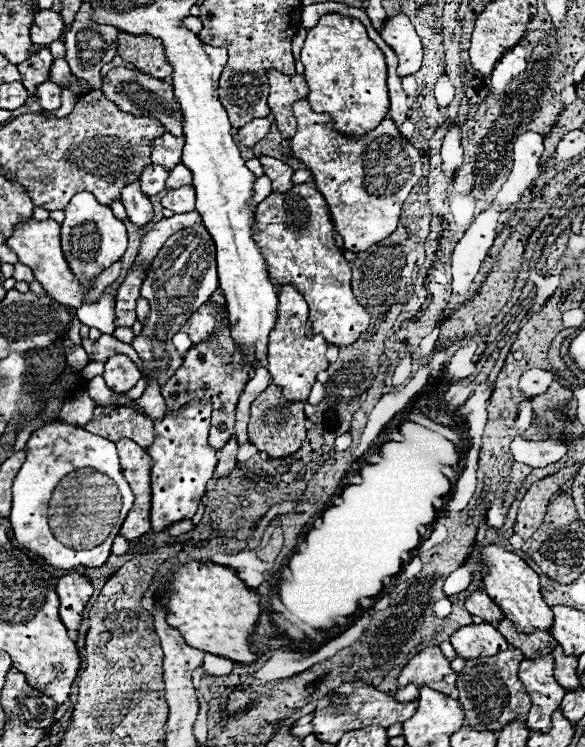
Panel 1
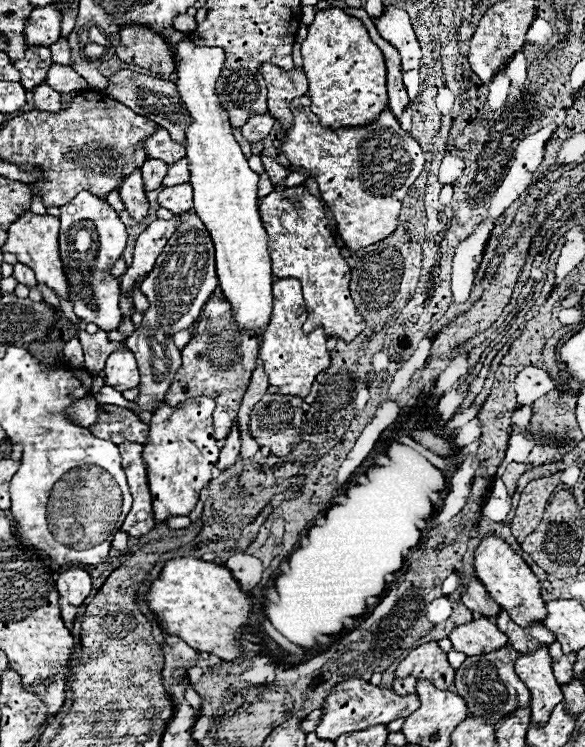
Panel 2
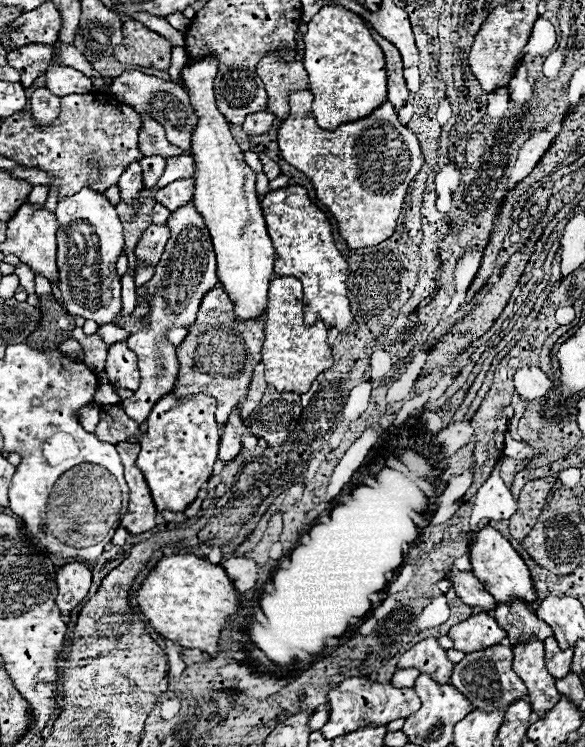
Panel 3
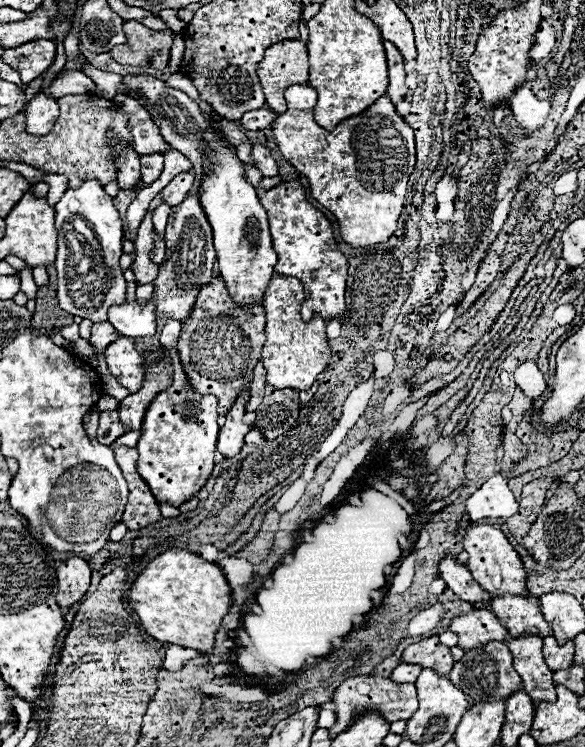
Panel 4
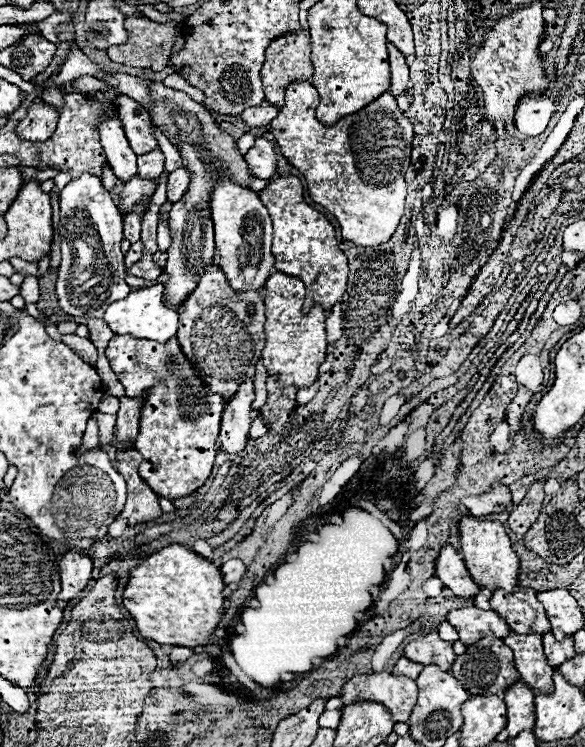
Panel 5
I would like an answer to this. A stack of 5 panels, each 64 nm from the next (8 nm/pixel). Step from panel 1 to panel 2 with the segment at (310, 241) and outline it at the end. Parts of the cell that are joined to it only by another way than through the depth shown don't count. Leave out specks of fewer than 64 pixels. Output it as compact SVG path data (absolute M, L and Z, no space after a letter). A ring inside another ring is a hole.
M292 186L270 192L258 206L262 226L268 236L268 250L272 258L272 274L276 278L298 278L308 308L304 332L322 328L328 338L354 340L366 322L358 314L350 296L350 266L342 258L340 248L332 236L326 208L318 196L312 196L306 186Z

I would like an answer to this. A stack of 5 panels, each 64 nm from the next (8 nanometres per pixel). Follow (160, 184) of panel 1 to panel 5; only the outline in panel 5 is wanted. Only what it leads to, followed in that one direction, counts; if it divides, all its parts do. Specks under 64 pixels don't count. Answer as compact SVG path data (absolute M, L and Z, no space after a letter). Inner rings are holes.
M156 148L154 152L138 156L138 176L144 180L158 180L164 170L164 154Z

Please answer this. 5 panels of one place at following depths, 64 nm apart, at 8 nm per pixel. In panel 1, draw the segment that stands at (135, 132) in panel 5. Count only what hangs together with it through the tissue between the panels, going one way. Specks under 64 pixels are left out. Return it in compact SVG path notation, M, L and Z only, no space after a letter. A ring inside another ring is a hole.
M164 134L162 138L156 138L152 148L152 162L158 166L164 166L166 170L172 170L182 162L182 146L184 146L184 136L176 138L172 134Z

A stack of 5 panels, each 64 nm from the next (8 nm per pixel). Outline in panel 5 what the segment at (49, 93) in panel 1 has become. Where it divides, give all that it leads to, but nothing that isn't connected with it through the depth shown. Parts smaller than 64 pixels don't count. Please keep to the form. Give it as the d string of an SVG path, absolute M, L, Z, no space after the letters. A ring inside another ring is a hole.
M34 102L28 106L28 114L20 120L16 132L26 140L46 140L52 136L58 122L58 110L46 102Z

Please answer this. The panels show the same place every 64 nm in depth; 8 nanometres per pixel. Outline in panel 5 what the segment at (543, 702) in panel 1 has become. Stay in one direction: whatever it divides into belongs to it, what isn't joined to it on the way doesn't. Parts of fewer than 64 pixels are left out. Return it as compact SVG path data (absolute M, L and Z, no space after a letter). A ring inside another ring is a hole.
M514 634L504 638L504 644L514 652L514 666L520 672L520 678L526 686L532 688L536 696L552 694L552 674L554 668L546 664L542 652L542 636L540 634Z

